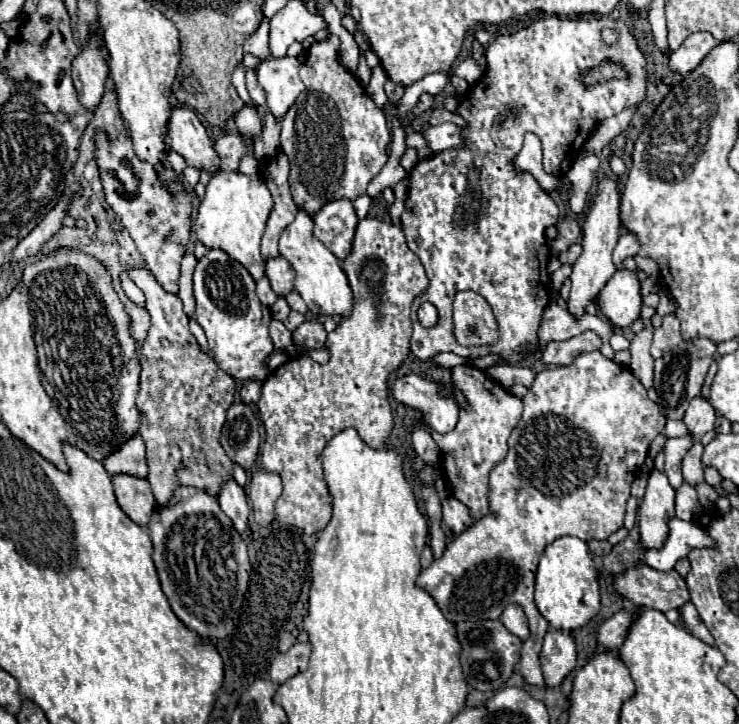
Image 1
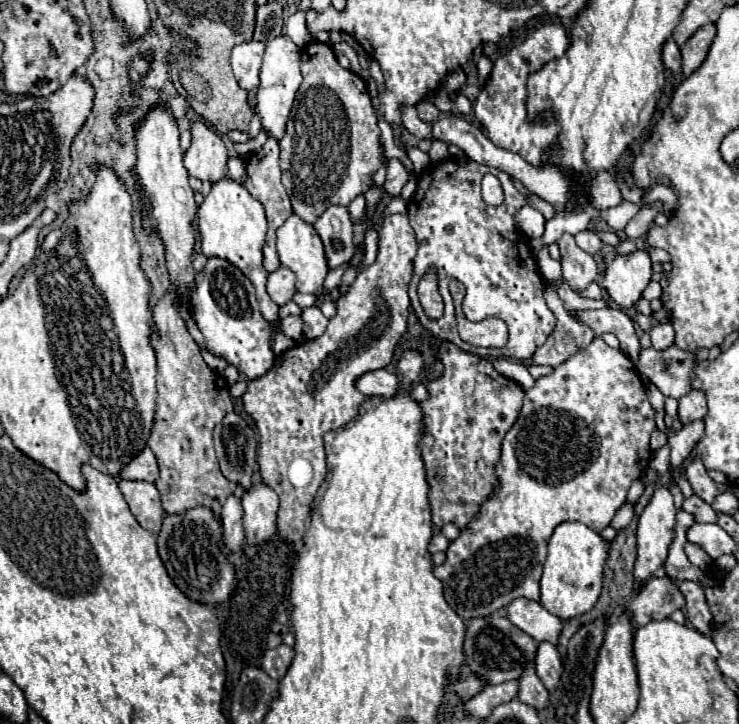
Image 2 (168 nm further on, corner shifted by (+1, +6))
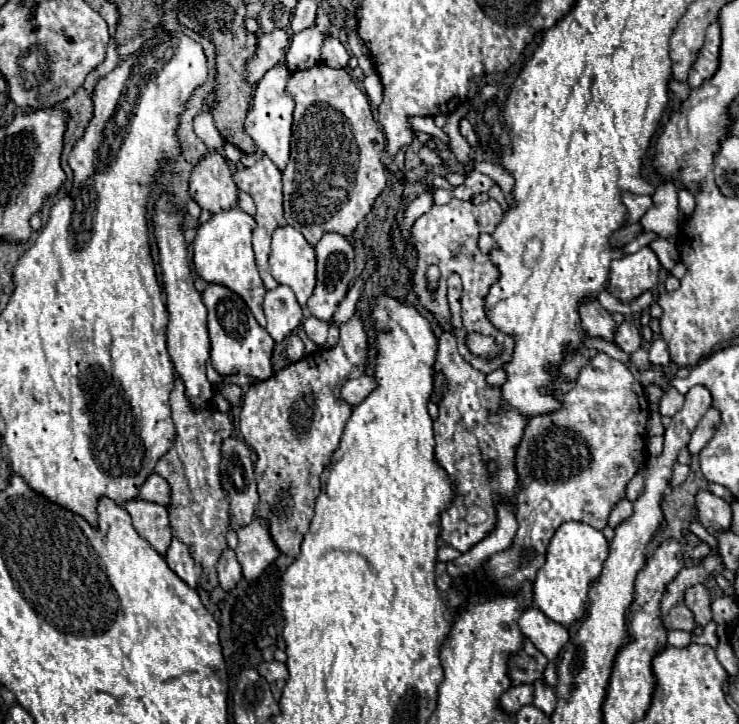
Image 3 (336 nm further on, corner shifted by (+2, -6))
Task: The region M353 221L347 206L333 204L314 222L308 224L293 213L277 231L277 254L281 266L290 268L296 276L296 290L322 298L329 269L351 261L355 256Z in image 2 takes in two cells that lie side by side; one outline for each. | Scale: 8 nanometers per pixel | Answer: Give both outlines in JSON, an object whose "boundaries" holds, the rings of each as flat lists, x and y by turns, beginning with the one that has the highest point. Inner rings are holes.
{"boundaries":[[[333,204,314,222,326,251,329,269,351,261,355,256,353,221,347,206]],[[295,213,291,214,281,228,278,228,276,248,281,266,290,268,296,276,295,287,297,292,322,298,329,267,324,243,314,229,314,225,308,224]]]}

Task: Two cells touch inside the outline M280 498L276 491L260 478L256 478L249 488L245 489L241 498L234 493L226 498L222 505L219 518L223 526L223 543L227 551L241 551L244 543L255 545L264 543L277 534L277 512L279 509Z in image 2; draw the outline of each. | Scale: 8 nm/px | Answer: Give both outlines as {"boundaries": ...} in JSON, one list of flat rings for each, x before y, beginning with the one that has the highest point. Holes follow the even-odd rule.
{"boundaries":[[[256,478,241,497,245,543,264,543,277,534,280,498,276,491]],[[234,493,226,498,219,516,223,526,223,543,227,551,241,551,245,543,245,530,243,526,243,508,241,498]]]}

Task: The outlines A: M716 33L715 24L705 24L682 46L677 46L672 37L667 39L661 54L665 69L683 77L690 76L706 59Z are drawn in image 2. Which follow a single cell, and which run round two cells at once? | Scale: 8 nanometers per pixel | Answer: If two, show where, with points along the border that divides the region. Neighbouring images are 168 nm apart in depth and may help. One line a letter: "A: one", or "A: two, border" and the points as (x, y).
A: two, border (679, 46), (680, 60), (681, 73)

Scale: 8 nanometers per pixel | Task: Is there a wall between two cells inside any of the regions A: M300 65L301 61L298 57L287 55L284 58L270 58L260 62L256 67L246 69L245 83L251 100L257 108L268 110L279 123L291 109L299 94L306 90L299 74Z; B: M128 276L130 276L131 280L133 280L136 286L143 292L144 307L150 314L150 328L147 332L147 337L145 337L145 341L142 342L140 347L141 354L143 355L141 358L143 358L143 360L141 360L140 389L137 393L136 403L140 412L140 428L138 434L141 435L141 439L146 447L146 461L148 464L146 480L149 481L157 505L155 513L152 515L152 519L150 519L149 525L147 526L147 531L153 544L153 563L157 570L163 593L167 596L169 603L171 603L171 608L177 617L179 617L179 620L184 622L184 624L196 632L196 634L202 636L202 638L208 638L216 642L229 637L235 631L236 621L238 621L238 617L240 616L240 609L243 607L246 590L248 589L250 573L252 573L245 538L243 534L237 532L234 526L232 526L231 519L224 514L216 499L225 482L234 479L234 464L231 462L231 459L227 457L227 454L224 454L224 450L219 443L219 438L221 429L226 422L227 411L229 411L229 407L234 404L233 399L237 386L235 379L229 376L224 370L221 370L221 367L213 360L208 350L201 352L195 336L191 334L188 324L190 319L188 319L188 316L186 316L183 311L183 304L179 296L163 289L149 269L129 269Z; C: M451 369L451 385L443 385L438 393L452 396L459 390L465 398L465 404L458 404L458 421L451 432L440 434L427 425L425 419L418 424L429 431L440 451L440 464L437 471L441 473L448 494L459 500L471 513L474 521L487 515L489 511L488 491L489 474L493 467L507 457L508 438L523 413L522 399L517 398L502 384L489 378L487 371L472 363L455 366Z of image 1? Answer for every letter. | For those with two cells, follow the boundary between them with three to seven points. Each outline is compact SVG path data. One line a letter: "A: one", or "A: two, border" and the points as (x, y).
A: two, border (256, 67), (256, 80), (265, 95), (265, 108)
B: two, border (215, 497), (201, 489), (181, 485), (166, 505), (157, 506)
C: one

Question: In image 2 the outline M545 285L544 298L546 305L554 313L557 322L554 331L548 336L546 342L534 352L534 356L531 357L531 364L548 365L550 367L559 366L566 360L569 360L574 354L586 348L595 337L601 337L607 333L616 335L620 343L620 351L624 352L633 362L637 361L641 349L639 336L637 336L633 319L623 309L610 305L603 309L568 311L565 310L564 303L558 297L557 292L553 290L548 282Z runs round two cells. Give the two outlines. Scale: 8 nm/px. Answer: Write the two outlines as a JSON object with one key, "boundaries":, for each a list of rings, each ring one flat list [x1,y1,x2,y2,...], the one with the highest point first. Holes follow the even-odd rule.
{"boundaries":[[[545,283,544,298,550,311,554,313,557,322,554,331,531,357,531,364,559,366,569,360,574,354,586,348,595,338,595,334,586,324,581,324,572,318,558,294]],[[610,305,603,309,569,311,569,314,577,322,591,328,595,337,601,337,607,333,616,335,620,343,620,351,633,362,637,361,641,349,639,336,633,319,623,309]]]}

